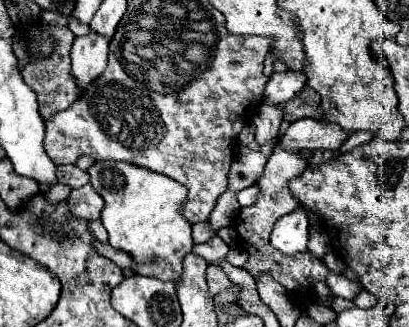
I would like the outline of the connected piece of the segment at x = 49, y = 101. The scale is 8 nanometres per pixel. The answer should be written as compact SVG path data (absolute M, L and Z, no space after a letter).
M45 26L45 32L55 38L53 54L49 58L43 58L43 60L33 58L33 62L27 64L21 70L21 74L23 74L23 80L31 86L31 90L37 94L39 114L43 116L43 120L49 120L57 112L67 110L79 98L79 88L71 76L71 60L69 60L69 50L71 50L71 44L75 40L73 32L69 28L57 28L57 26Z

